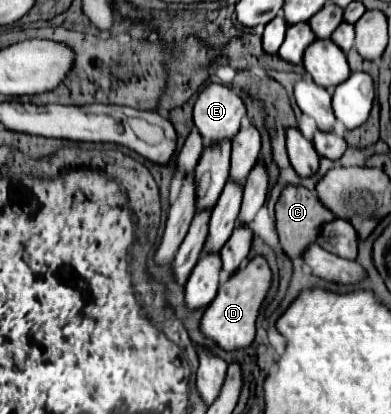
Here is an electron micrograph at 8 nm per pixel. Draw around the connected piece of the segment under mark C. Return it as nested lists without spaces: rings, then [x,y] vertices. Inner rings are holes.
[[[286,186],[276,202],[276,228],[278,228],[278,236],[280,236],[280,244],[284,248],[284,252],[294,260],[298,258],[304,248],[308,244],[312,244],[316,240],[316,230],[320,224],[334,220],[336,216],[318,200],[318,196],[314,192],[310,192],[308,188],[302,186]]]

